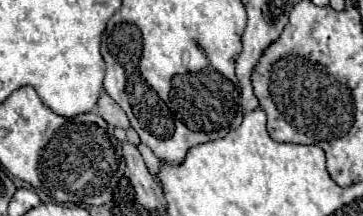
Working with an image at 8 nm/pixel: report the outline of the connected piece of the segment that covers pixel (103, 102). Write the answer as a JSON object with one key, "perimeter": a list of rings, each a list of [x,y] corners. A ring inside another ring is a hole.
{"perimeter":[[[102,93],[100,101],[98,101],[98,113],[112,127],[122,127],[122,129],[130,127],[130,121],[128,121],[126,113],[116,105],[116,101],[112,101],[112,97],[108,97],[108,93]]]}

